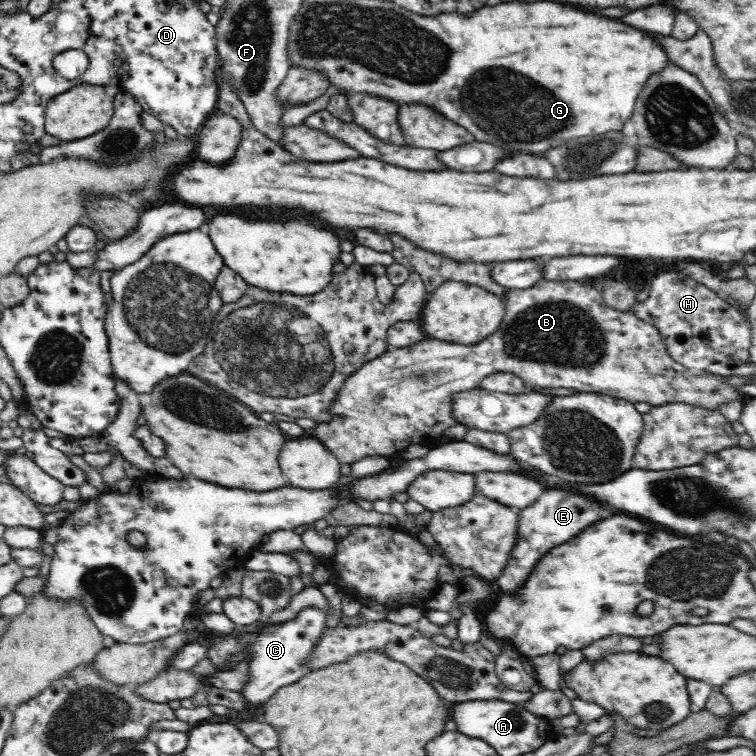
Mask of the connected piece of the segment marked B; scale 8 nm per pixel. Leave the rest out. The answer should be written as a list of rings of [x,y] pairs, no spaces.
[[[544,278],[540,280],[540,282],[536,282],[534,286],[525,288],[524,290],[508,289],[503,297],[504,303],[506,303],[503,323],[500,324],[496,332],[493,332],[476,344],[460,344],[449,340],[428,337],[426,340],[422,340],[422,342],[412,344],[411,347],[399,349],[389,348],[386,352],[374,358],[374,360],[369,360],[367,363],[364,363],[352,376],[346,379],[335,403],[332,404],[332,408],[330,408],[332,412],[336,414],[336,419],[327,423],[319,423],[318,426],[314,428],[315,438],[319,441],[323,441],[341,463],[350,465],[359,464],[360,460],[366,455],[380,455],[391,459],[398,456],[405,448],[415,444],[424,444],[427,446],[429,443],[435,443],[435,445],[438,445],[444,442],[444,436],[448,436],[448,428],[452,428],[453,425],[457,424],[456,415],[452,414],[452,404],[455,399],[455,394],[478,387],[485,376],[495,372],[516,373],[516,375],[524,379],[526,385],[530,384],[530,386],[534,386],[534,388],[578,388],[578,390],[605,394],[606,396],[627,400],[634,404],[636,404],[636,402],[646,402],[646,404],[650,404],[652,407],[664,404],[684,403],[691,404],[695,407],[717,409],[720,404],[726,404],[726,402],[746,400],[746,397],[740,394],[740,392],[736,390],[736,387],[732,386],[732,384],[728,384],[727,374],[724,373],[720,375],[718,373],[711,373],[708,370],[691,369],[680,364],[680,362],[676,361],[676,359],[670,355],[670,351],[668,351],[668,347],[666,346],[666,339],[664,339],[664,335],[660,330],[656,328],[656,325],[636,318],[630,311],[624,312],[606,305],[602,293],[594,286],[590,287],[580,284],[577,280],[555,281]]]

